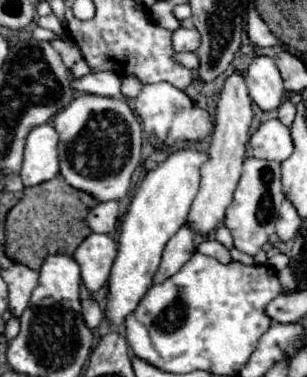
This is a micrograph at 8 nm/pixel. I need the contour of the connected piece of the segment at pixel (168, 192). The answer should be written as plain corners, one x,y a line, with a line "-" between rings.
189,147
177,149
145,175
121,225
119,249
109,277
109,301
105,313
111,323
123,323
151,287
167,241
185,225
189,207
199,189
199,169
207,159
207,151

